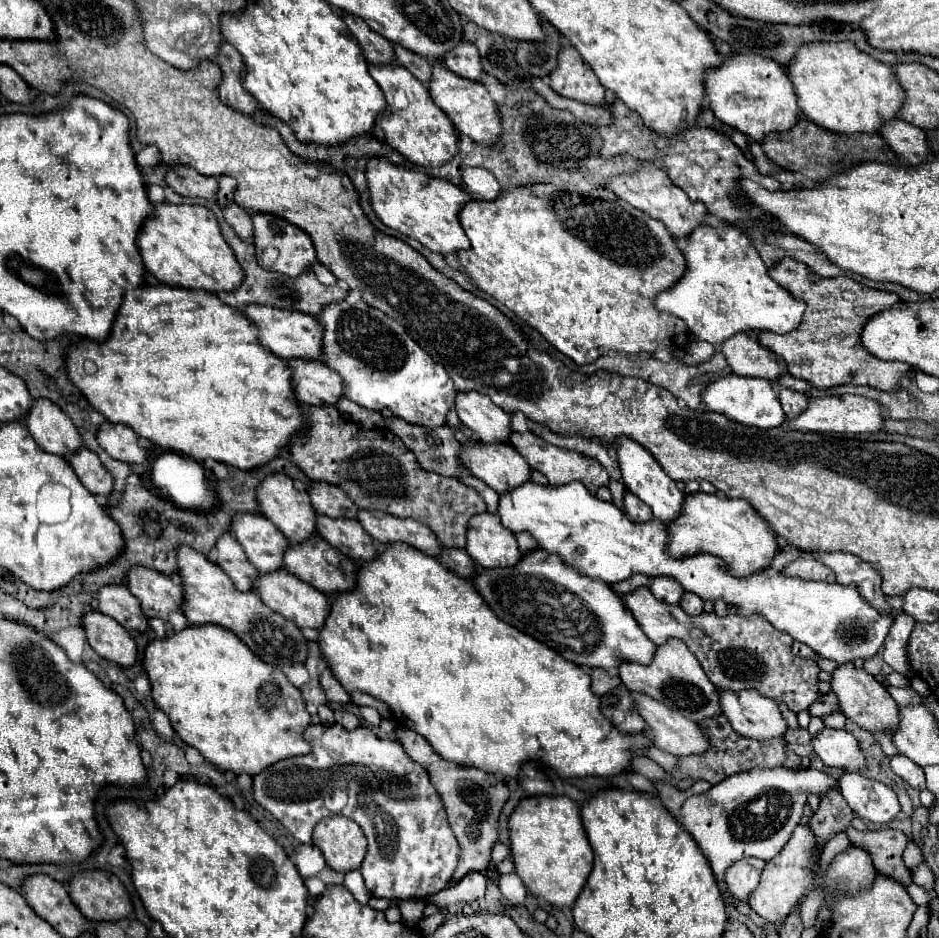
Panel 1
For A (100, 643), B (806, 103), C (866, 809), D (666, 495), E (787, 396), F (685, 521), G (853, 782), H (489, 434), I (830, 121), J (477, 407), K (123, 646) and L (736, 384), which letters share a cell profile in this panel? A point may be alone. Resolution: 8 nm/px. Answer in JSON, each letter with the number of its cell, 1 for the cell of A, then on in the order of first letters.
{"A":1,"B":2,"C":3,"D":4,"E":5,"F":6,"G":3,"H":7,"I":2,"J":7,"K":1,"L":8}

